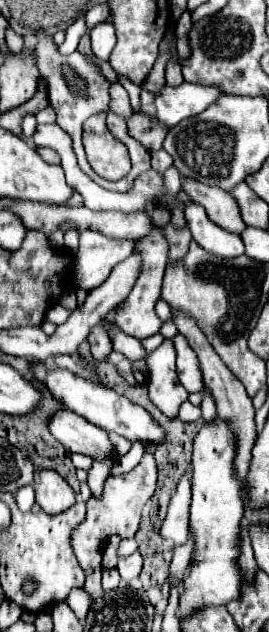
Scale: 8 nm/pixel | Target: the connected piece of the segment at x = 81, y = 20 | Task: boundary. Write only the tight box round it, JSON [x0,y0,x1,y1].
[59,16,87,54]

